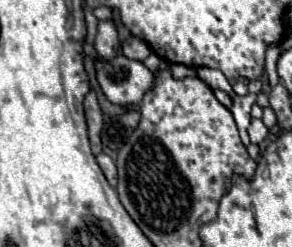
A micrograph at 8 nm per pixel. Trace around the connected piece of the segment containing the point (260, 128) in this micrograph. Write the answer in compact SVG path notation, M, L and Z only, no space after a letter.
M253 119L251 127L249 127L249 135L251 135L251 143L261 143L267 137L267 127L263 125L261 119Z

